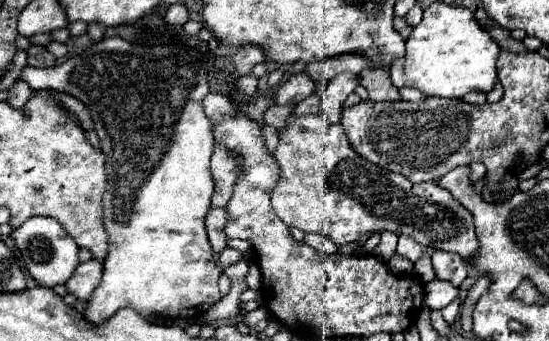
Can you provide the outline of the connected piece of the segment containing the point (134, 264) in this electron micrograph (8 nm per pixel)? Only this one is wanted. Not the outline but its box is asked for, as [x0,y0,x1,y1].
[20,37,222,325]

